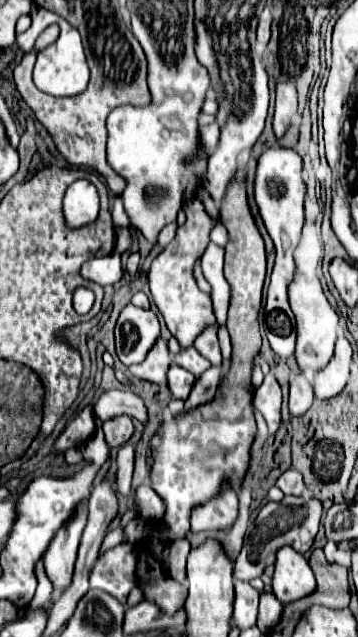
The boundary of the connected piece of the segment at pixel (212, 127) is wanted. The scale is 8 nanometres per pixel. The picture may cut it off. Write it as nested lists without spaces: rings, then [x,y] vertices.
[[[208,124],[208,126],[200,126],[202,130],[202,150],[206,150],[206,156],[212,154],[212,150],[216,148],[218,144],[218,138],[220,138],[220,128],[218,124]]]

